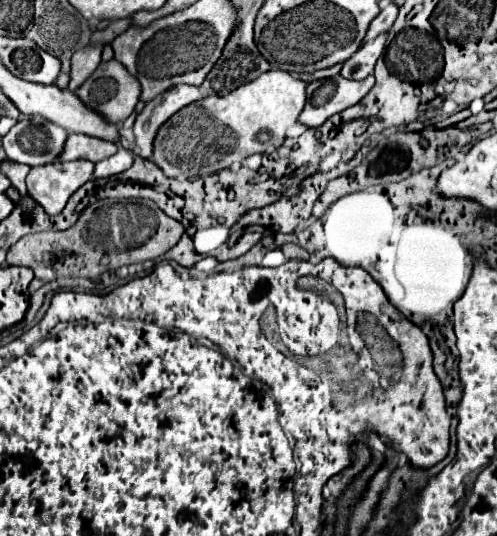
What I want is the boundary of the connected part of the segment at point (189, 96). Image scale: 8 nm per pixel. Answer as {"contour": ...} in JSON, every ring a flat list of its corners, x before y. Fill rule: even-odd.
{"contour":[[176,85,168,91,164,91,154,101,148,101,144,105,144,109,138,113,136,123,134,123,136,145,140,149,142,159,152,157,152,143,154,143,154,137,156,137,158,129,162,127,162,123,166,123,176,111,180,111,182,107,186,107,198,99,202,99,202,93,198,87]]}

